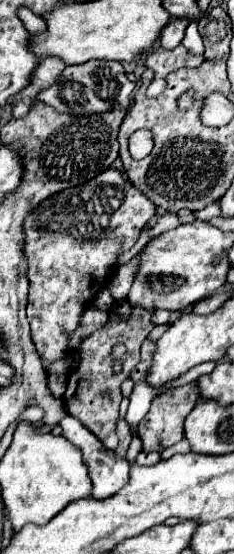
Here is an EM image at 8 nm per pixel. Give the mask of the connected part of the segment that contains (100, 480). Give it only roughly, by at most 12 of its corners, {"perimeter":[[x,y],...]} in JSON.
{"perimeter":[[67,415],[63,437],[83,453],[93,499],[119,493],[131,463]]}

